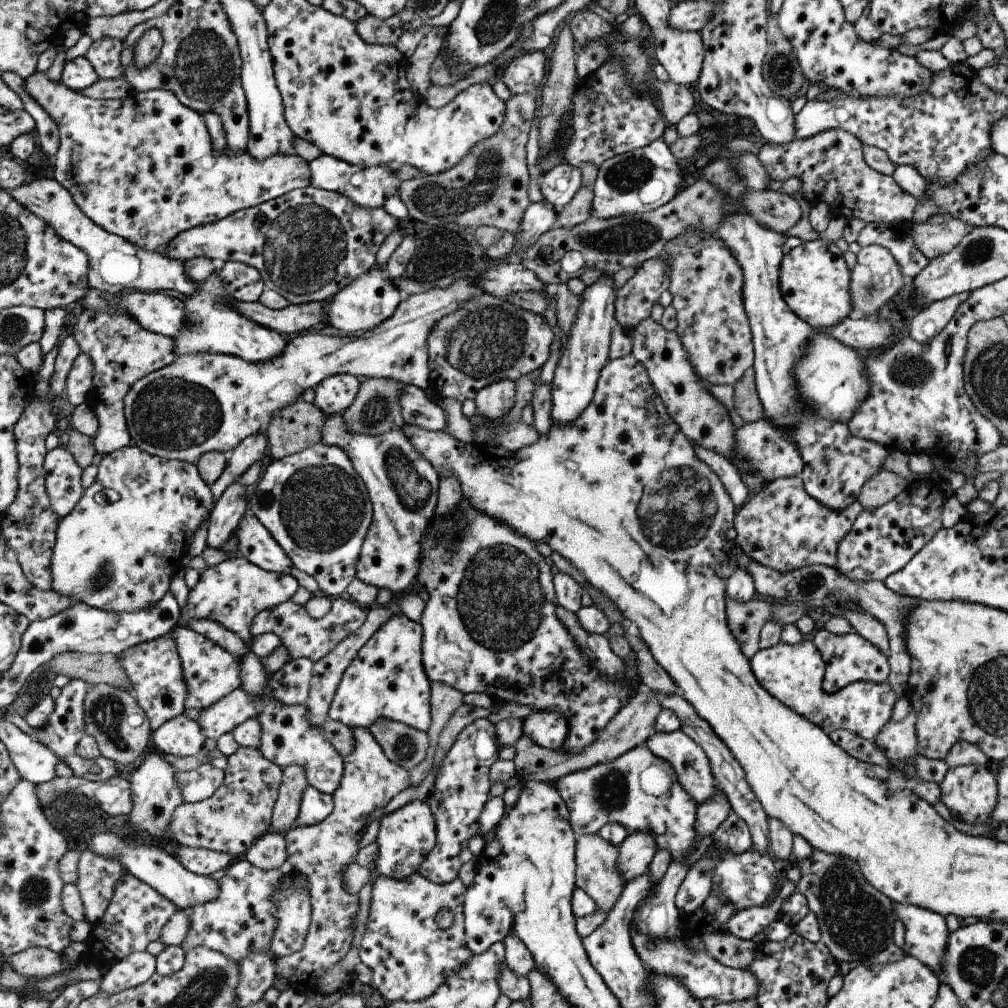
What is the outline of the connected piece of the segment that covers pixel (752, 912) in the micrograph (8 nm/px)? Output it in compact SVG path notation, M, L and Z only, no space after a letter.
M786 879L774 897L775 900L771 900L769 904L735 912L735 916L727 920L727 933L737 936L740 940L751 941L755 934L767 927L767 924L777 920L779 908L795 888L796 886Z

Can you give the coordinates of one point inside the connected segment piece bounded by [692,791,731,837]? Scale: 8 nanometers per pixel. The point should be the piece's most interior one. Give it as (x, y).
(710, 814)

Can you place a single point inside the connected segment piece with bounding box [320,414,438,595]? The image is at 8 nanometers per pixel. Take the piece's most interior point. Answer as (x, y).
(402, 487)

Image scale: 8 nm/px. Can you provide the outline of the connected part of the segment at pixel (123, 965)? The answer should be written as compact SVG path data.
M138 951L112 965L108 974L103 976L100 991L118 994L145 984L156 973L158 973L157 958L149 952Z

